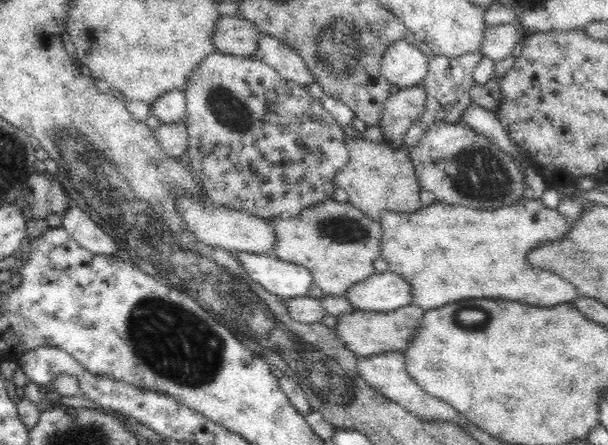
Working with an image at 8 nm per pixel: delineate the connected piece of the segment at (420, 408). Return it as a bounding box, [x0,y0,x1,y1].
[359,351,471,425]

